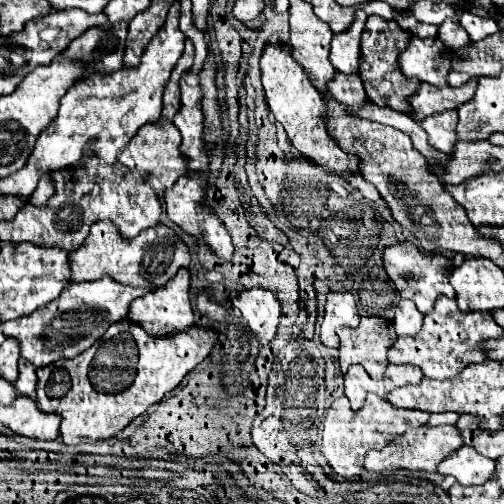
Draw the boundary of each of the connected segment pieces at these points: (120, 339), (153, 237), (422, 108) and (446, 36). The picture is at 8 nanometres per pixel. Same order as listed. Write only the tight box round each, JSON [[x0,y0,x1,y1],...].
[[37,318,219,444],[69,222,191,288],[413,80,475,120],[439,20,473,50]]

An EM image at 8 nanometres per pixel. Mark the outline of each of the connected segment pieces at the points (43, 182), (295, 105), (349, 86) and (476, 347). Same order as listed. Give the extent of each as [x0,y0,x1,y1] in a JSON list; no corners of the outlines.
[[29,172,55,206],[261,44,357,172],[329,72,371,108],[389,296,503,378]]

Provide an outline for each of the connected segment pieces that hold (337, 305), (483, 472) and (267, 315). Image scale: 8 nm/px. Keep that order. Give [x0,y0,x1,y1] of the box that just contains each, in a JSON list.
[[321,292,359,344],[437,446,497,486],[231,288,281,344]]

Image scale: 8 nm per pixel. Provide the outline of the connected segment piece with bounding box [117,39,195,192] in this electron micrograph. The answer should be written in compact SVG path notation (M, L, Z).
M189 39L185 41L185 52L183 56L179 58L177 66L173 68L171 72L171 78L163 90L163 112L161 112L161 118L155 122L155 124L145 124L129 142L127 148L121 150L117 160L121 164L125 164L129 170L143 170L147 172L147 180L149 184L153 186L155 192L163 192L163 190L169 190L175 182L177 182L177 176L185 176L187 172L187 164L189 164L189 158L181 152L181 136L173 124L173 118L175 114L179 112L181 108L181 92L179 92L179 80L185 72L191 70L193 66L193 56L195 56L195 50L192 42Z

